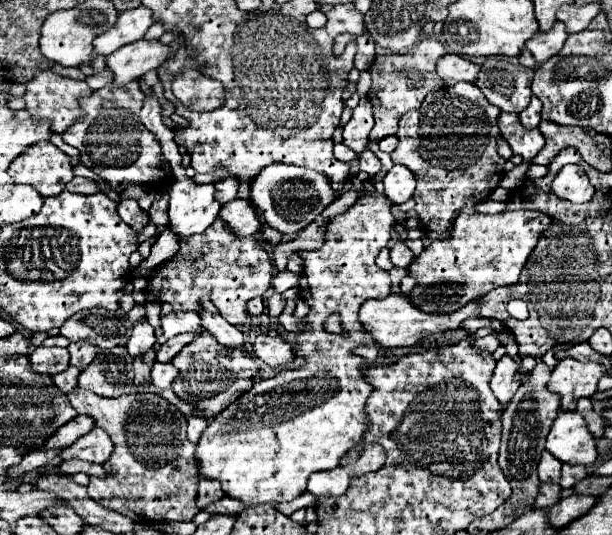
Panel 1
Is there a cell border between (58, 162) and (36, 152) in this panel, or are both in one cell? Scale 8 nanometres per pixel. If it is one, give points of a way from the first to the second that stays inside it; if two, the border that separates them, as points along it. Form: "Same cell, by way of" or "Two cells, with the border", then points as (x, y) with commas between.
Same cell, by way of (38, 160)

